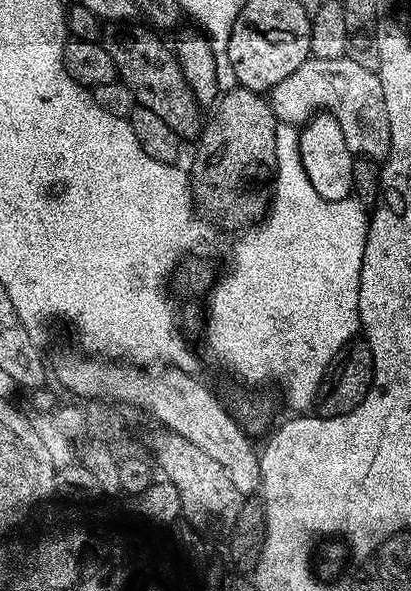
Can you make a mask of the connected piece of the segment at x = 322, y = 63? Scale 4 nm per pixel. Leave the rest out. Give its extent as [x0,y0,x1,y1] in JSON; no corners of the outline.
[269,56,391,160]

